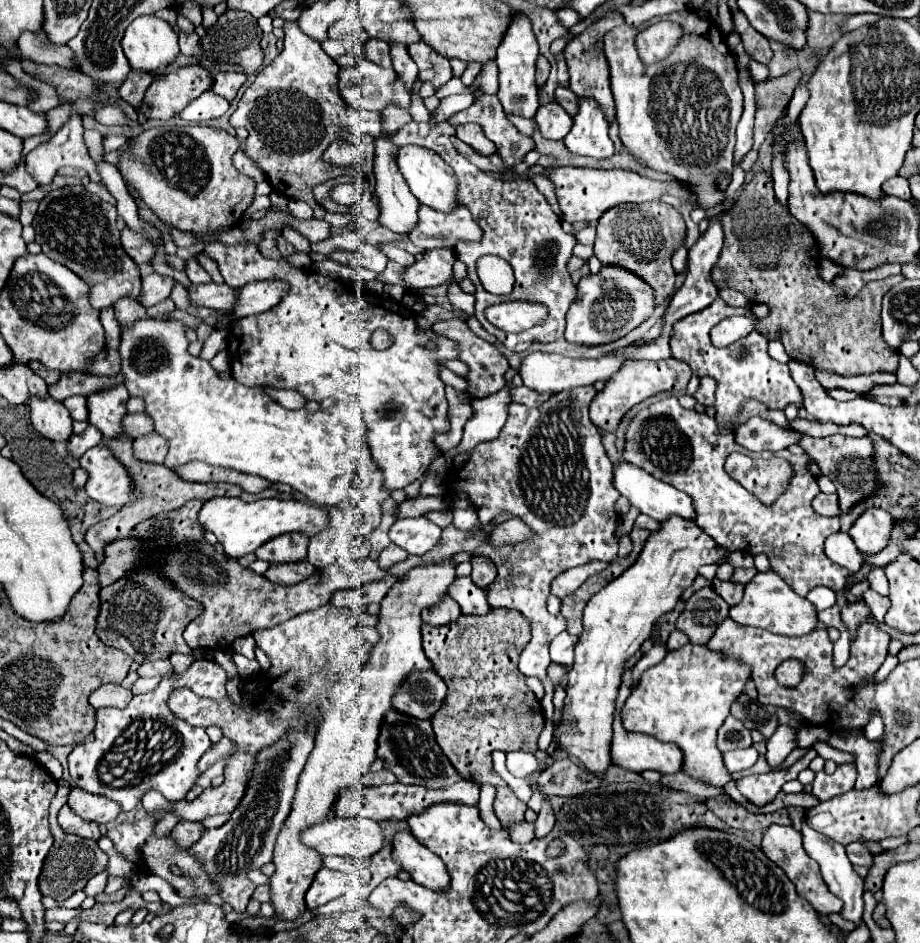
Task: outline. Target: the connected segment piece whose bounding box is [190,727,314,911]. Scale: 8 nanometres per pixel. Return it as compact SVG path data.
M312 727L306 731L288 733L272 747L262 749L258 755L254 775L248 783L246 795L232 813L232 819L218 829L208 829L202 835L202 839L190 847L190 851L204 861L206 871L220 885L220 895L224 897L226 903L234 907L234 911L246 911L246 905L254 893L254 883L248 879L246 873L272 861L276 835L290 813L298 777L312 749L314 749Z

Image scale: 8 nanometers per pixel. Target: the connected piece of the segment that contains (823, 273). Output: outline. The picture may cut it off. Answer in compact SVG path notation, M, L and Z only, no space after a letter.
M822 259L820 261L820 277L824 279L824 281L832 281L832 277L836 275L836 273L840 273L840 265L836 265L834 261L828 261L828 259Z

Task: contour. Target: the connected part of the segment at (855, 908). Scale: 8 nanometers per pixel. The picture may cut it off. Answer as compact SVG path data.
M804 811L804 817L802 817L802 837L804 837L804 849L806 853L820 865L820 871L822 871L822 877L828 885L828 889L840 897L844 901L844 909L842 909L842 917L848 919L848 921L854 921L856 925L862 921L862 909L864 909L864 899L862 899L862 893L864 893L864 879L854 871L852 863L848 861L846 857L846 849L844 845L824 837L824 833L818 833L814 831L812 827L808 827L806 823L806 811Z

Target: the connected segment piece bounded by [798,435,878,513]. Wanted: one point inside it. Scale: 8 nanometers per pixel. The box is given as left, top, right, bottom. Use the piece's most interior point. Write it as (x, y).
(847, 461)

